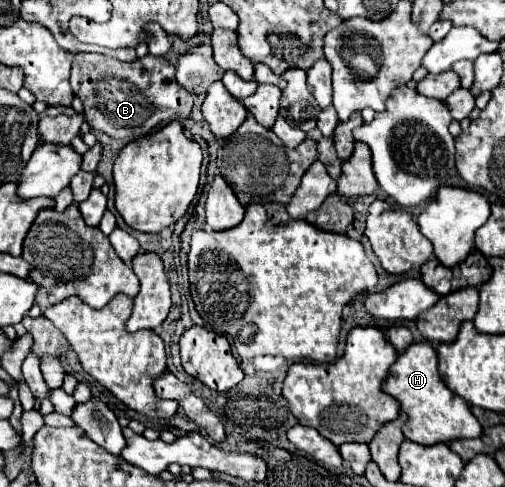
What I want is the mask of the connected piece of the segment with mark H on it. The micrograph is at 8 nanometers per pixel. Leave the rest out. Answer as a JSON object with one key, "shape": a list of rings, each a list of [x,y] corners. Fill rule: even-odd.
{"shape":[[[428,341],[412,343],[402,355],[398,355],[382,383],[382,391],[392,395],[400,403],[400,409],[408,415],[402,431],[404,437],[414,443],[434,445],[458,437],[478,437],[482,433],[482,427],[472,415],[470,405],[452,393],[440,379],[436,369],[436,349]]]}

